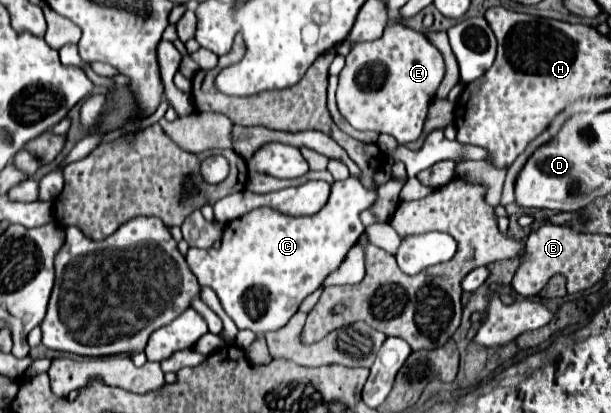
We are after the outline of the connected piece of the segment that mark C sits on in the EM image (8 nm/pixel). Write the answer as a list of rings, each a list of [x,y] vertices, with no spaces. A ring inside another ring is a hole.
[[[348,178],[344,182],[334,182],[328,204],[312,216],[284,216],[272,208],[260,208],[256,212],[248,212],[240,220],[232,220],[226,224],[220,248],[198,250],[190,248],[186,254],[188,266],[192,274],[198,278],[198,284],[210,286],[224,312],[232,318],[238,330],[252,330],[254,334],[266,334],[276,328],[282,328],[298,310],[302,300],[310,296],[320,284],[326,280],[328,274],[340,268],[348,250],[358,242],[360,234],[364,232],[364,224],[360,222],[360,212],[370,210],[378,202],[378,192],[368,190],[362,186],[358,178]]]

